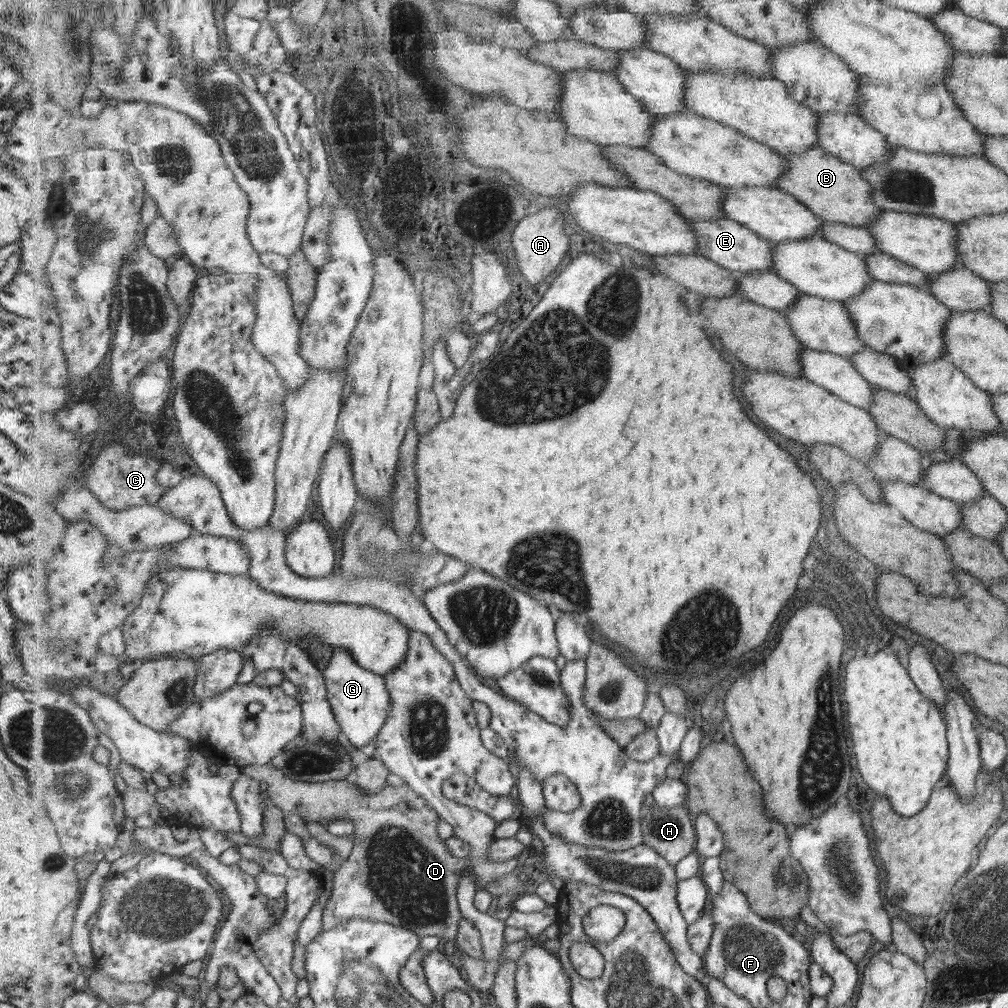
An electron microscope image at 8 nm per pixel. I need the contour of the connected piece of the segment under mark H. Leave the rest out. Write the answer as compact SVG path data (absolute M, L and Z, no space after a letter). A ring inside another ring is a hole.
M654 802L643 810L642 829L645 843L673 866L696 851L695 819L685 805L669 810Z

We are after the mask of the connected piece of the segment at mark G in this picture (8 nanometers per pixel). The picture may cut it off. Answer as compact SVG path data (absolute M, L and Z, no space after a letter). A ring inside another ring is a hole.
M347 647L333 648L332 657L323 671L328 699L346 738L357 748L375 742L392 712L392 696L384 675L362 667Z

